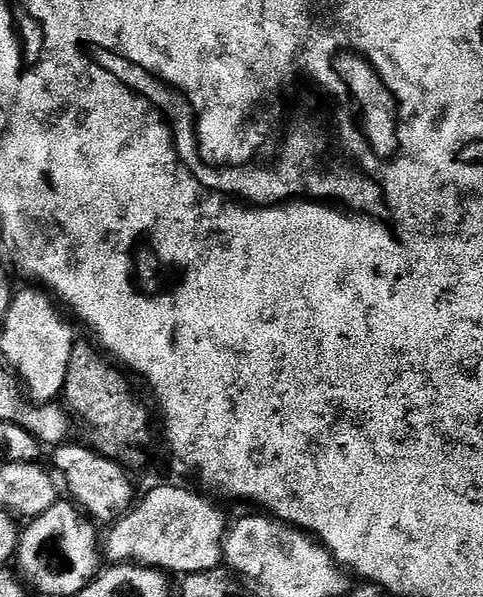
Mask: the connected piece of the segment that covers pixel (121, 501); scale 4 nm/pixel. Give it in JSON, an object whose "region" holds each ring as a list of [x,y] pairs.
{"region":[[[65,442],[53,451],[56,453],[52,456],[51,467],[58,476],[60,471],[59,479],[62,484],[64,479],[69,494],[73,496],[69,497],[85,516],[91,518],[97,525],[111,526],[127,512],[131,512],[138,500],[138,491],[136,492],[131,478],[128,477],[131,476],[129,469],[116,460],[106,458],[90,446],[72,443]]]}

